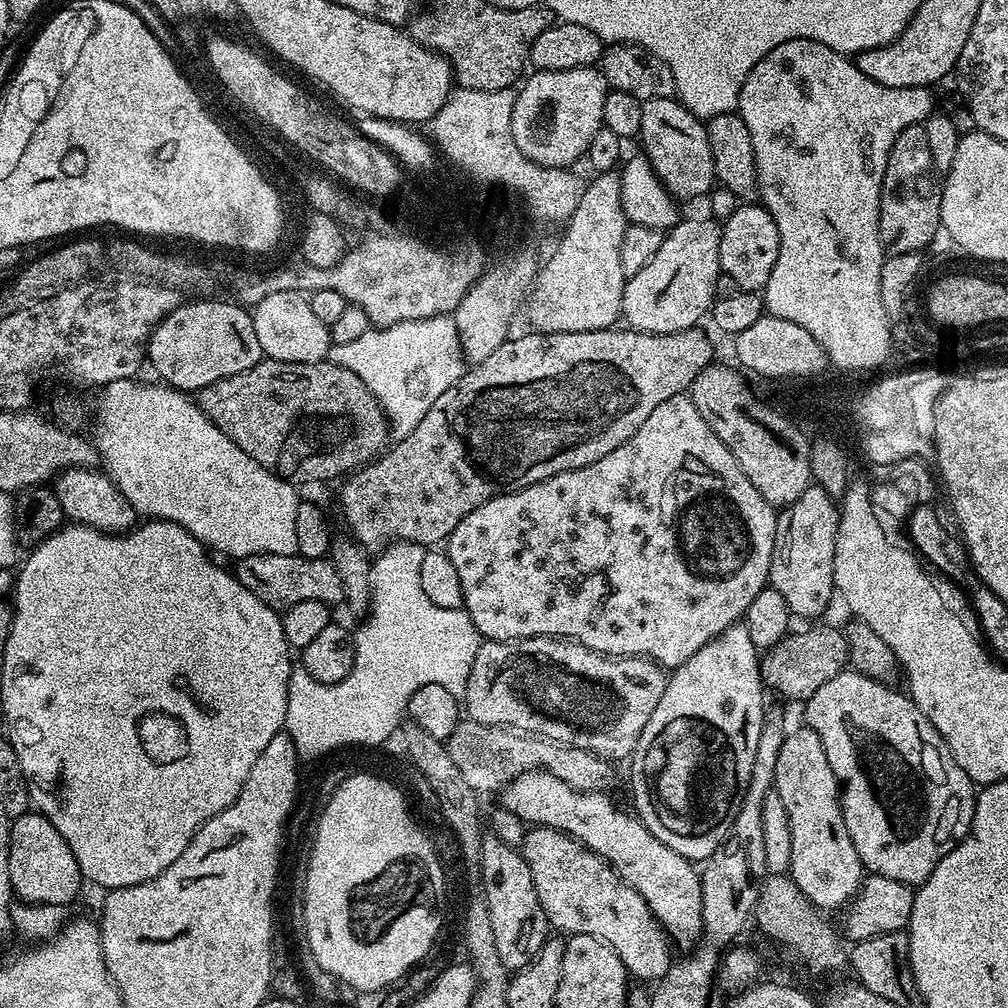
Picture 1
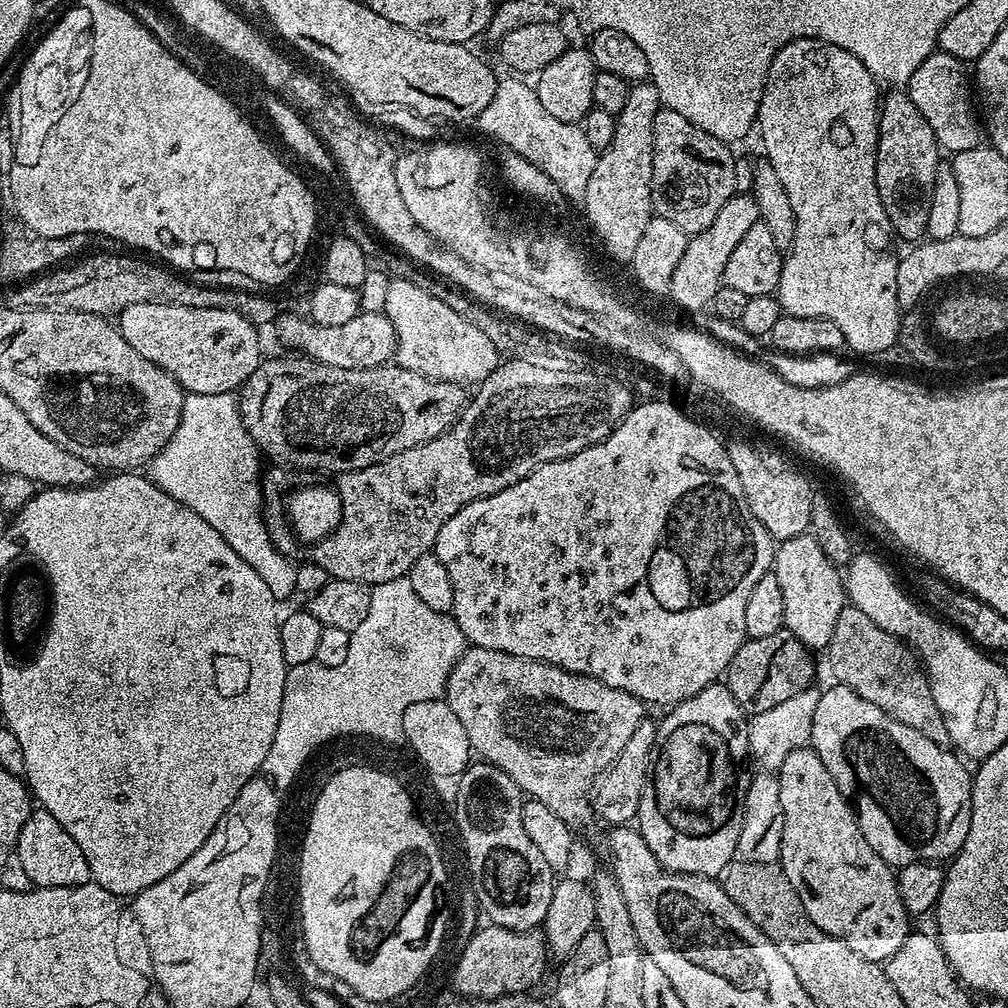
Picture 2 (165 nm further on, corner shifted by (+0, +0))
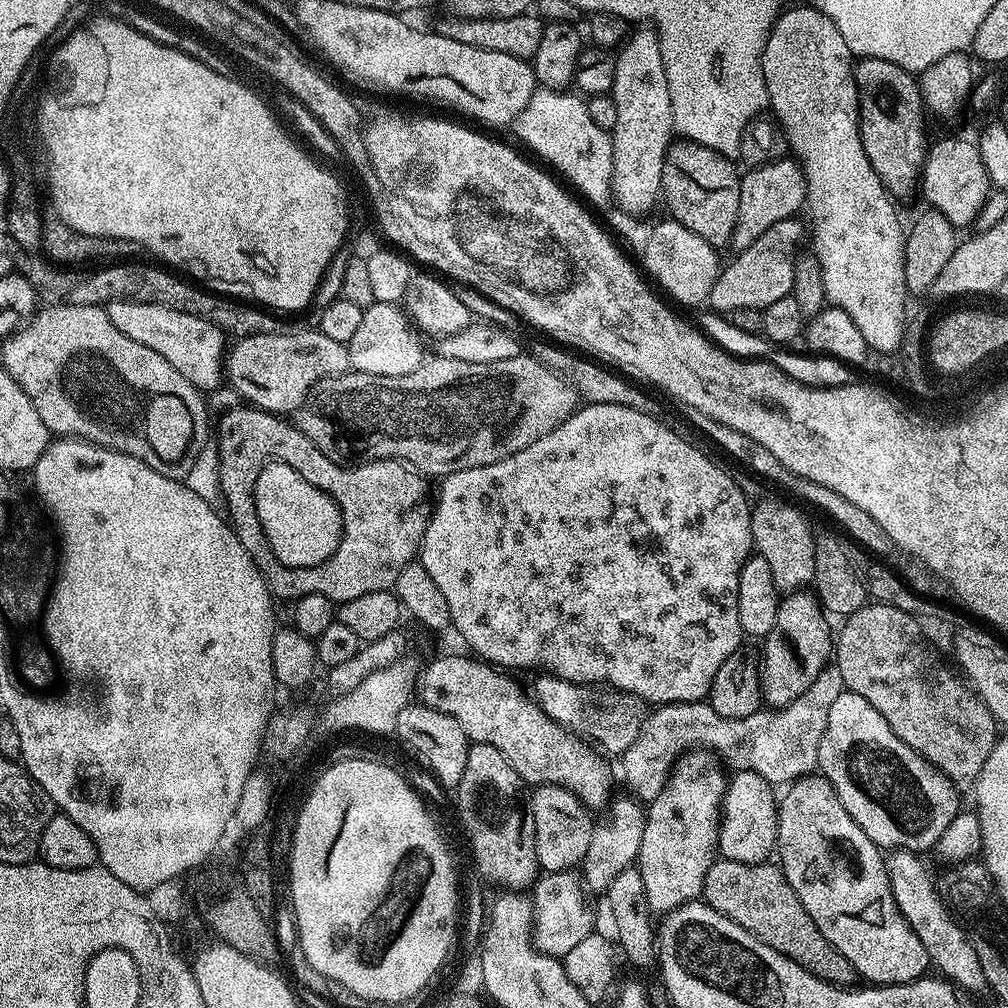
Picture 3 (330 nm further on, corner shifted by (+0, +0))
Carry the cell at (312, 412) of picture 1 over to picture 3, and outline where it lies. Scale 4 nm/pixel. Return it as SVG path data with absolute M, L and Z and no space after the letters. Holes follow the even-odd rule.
M439 354L433 356L433 360L431 358L425 359L412 373L402 374L400 377L384 377L353 370L338 372L335 376L323 376L306 394L300 408L296 409L294 423L296 427L302 430L302 434L306 434L306 438L310 438L313 449L326 454L326 458L334 464L348 466L353 462L398 460L415 466L425 477L443 478L462 470L502 462L506 457L518 454L518 450L526 450L526 446L530 446L530 442L538 442L538 438L550 434L550 430L557 428L574 411L574 403L572 404L574 391L571 384L544 366L542 362L536 361L529 354L518 354L514 358L506 358L506 362L486 362L485 364L462 362L458 358L450 358Z

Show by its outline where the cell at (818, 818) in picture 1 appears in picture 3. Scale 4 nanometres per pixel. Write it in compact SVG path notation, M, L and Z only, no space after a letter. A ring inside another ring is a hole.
M822 774L802 776L787 785L785 792L778 800L778 864L806 906L806 914L814 918L814 926L873 985L908 984L921 979L930 968L926 946L894 902L881 849L846 814L846 806Z

